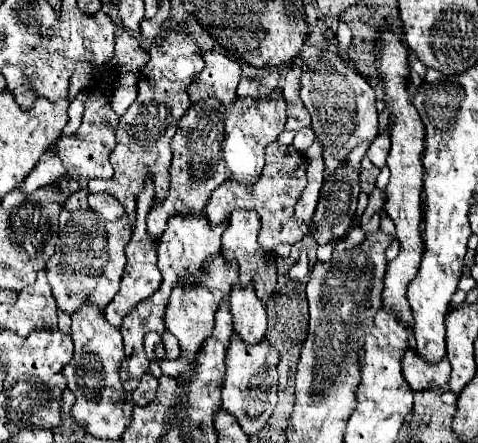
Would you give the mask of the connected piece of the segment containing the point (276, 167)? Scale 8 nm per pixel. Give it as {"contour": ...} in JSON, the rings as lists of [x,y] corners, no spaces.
{"contour":[[[278,143],[268,145],[266,147],[266,165],[256,183],[240,185],[236,181],[226,181],[214,189],[214,193],[206,205],[208,223],[214,227],[214,225],[226,221],[238,209],[252,209],[260,215],[260,221],[262,221],[262,229],[258,235],[258,243],[262,249],[266,249],[268,253],[274,253],[274,249],[282,243],[294,245],[310,229],[314,229],[312,223],[300,223],[292,215],[294,203],[298,201],[302,189],[306,187],[306,165],[308,165],[306,157],[300,155],[292,145],[278,145]]]}

